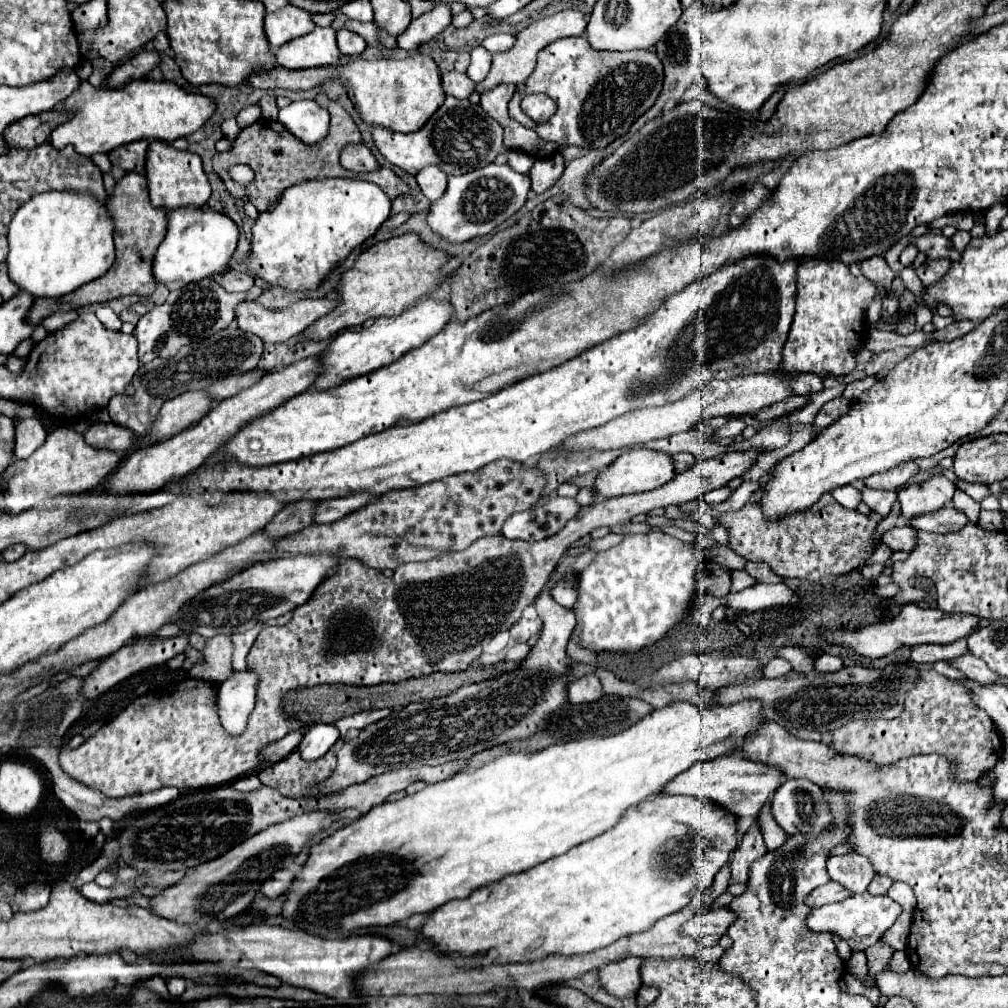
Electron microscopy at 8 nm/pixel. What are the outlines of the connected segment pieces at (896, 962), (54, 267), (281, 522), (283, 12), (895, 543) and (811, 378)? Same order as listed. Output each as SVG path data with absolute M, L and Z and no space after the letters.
M895 952L895 954L893 954L893 958L891 958L891 962L889 962L889 970L893 970L893 968L897 968L897 970L909 970L909 968L911 968L909 958L907 958L905 952Z
M51 190L33 196L13 216L9 226L9 274L13 282L33 294L57 298L101 278L115 262L113 218L107 204L91 194Z
M297 502L297 504L287 504L281 512L277 512L267 526L263 528L263 532L267 532L267 536L285 536L285 534L293 534L305 526L311 526L311 514L315 510L319 502Z
M285 6L277 12L265 14L265 36L271 50L277 50L293 38L305 36L313 28L315 24L311 22L309 14L297 6Z
M895 526L883 534L881 542L887 544L893 552L897 550L909 552L913 548L913 538L915 538L915 530L911 526Z
M801 372L801 374L797 374L797 378L793 378L789 382L789 386L791 386L791 390L795 394L809 394L809 392L815 394L815 392L823 390L823 380L819 376L815 376L815 374Z

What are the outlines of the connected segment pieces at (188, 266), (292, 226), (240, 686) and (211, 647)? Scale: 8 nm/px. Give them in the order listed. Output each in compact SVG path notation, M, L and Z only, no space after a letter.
M209 206L177 208L169 212L167 236L161 242L153 260L155 280L165 284L169 290L177 290L187 286L189 282L197 282L199 278L223 274L237 246L237 238L239 230L235 222L227 214L215 212Z
M329 178L329 180L305 180L295 186L289 186L281 194L281 200L273 204L271 210L259 212L253 224L247 270L255 278L269 284L269 288L281 288L287 292L315 290L327 278L327 274L351 254L353 248L363 244L369 236L373 236L381 228L389 212L391 212L391 200L387 198L387 194L379 186L369 184L365 180Z
M249 670L233 672L217 692L217 714L223 730L229 736L239 736L245 732L247 718L255 708L257 676Z
M189 636L189 642L193 648L197 648L205 656L205 664L195 664L189 670L189 676L207 680L207 682L223 682L233 670L231 670L231 652L233 644L229 636L215 636L215 638L201 638Z

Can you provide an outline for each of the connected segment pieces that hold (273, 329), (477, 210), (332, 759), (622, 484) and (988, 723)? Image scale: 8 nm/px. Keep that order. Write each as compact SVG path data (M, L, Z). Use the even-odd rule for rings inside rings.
M323 298L323 300L299 300L285 310L267 310L257 302L241 302L235 312L237 312L237 322L239 322L241 330L257 334L263 342L277 344L277 342L285 342L293 336L303 334L315 320L329 314L335 306L337 306L337 300L327 300L327 298Z
M493 162L481 170L473 170L463 176L449 176L445 196L433 202L429 208L429 226L433 228L433 232L451 242L465 242L477 236L485 236L525 204L529 190L529 176L515 172L507 164Z
M339 738L337 744L325 754L325 758L319 758L315 762L305 762L299 752L291 752L289 756L285 756L283 760L269 764L265 768L259 770L259 780L269 786L279 790L283 796L295 798L295 796L303 796L311 790L311 786L317 782L327 780L335 766L337 766L337 746L341 748L345 744L345 738Z
M635 448L635 450L621 454L613 464L607 466L605 472L597 474L593 492L599 498L615 498L615 496L625 496L625 494L635 494L635 492L647 492L647 490L655 490L667 484L673 476L675 476L675 468L673 468L673 460L669 454Z
M931 668L919 672L919 678L907 692L901 716L893 720L851 720L831 730L831 748L843 756L857 756L877 766L889 766L915 754L939 754L951 762L951 774L957 784L977 780L995 768L1003 754L993 720L973 706L961 684L955 684Z

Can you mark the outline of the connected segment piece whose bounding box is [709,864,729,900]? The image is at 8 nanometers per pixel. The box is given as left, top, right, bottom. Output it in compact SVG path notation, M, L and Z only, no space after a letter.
M725 864L725 866L717 872L717 876L715 876L715 880L713 880L713 884L711 884L711 888L709 888L711 900L715 900L719 894L723 894L723 892L727 890L727 886L729 886L729 864Z

